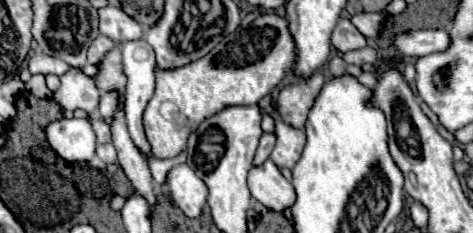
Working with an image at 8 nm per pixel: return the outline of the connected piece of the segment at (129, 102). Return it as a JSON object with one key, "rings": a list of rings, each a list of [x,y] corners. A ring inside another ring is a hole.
{"rings":[[[130,40],[122,44],[122,64],[128,78],[126,84],[126,122],[130,136],[140,150],[140,154],[148,160],[152,158],[150,144],[146,140],[142,128],[142,114],[148,100],[154,94],[154,50],[146,40]]]}

